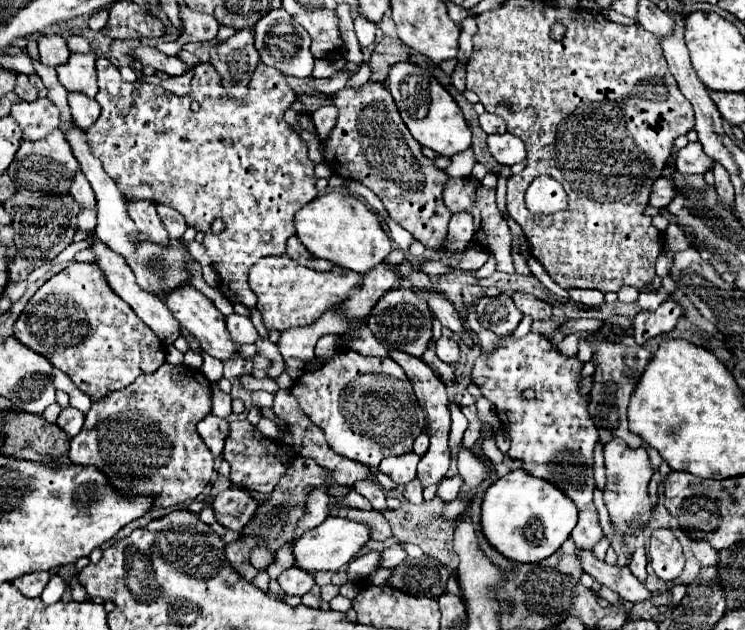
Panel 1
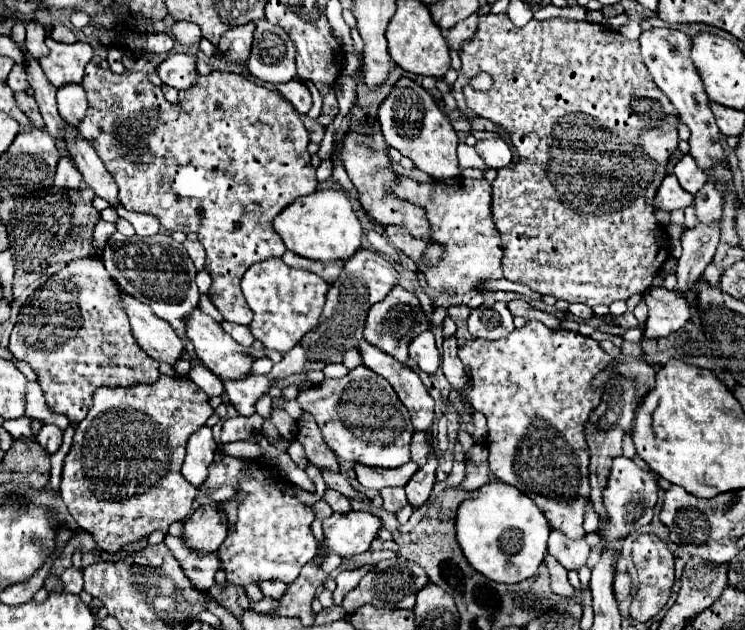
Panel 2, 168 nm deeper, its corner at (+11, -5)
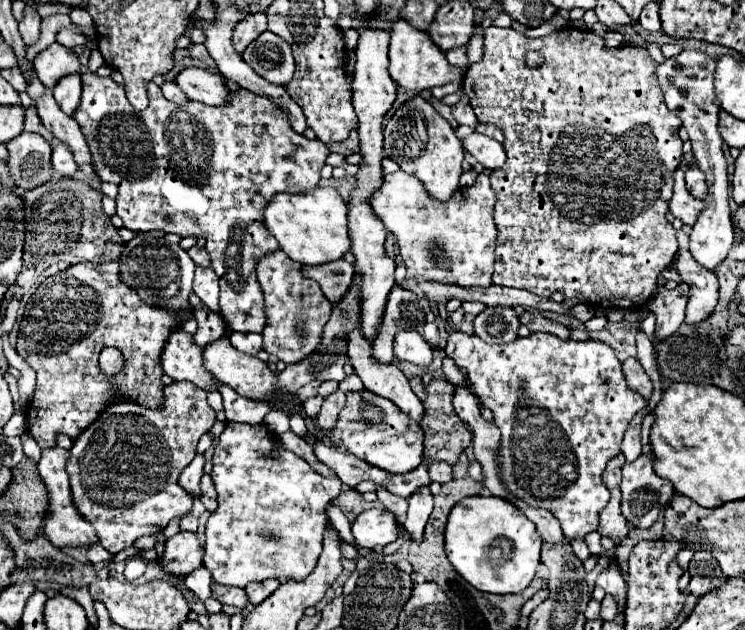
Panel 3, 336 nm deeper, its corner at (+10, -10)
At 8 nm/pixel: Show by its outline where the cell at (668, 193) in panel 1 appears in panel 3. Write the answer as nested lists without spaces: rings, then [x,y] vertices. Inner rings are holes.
[[[679,168],[675,172],[675,192],[673,192],[673,198],[669,202],[669,210],[675,218],[679,218],[683,224],[687,226],[693,226],[697,222],[697,214],[701,212],[701,206],[705,206],[705,202],[693,198],[687,188],[685,188],[685,182],[683,182],[683,176],[685,176],[685,168]]]

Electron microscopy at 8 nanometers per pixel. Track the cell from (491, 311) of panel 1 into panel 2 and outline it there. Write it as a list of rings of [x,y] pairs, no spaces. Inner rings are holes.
[[[494,303],[490,307],[480,305],[472,309],[468,317],[468,331],[472,337],[482,339],[502,339],[514,331],[512,313],[508,311],[506,303]]]

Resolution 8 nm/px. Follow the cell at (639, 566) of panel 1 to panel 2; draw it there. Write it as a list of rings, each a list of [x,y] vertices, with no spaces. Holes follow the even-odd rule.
[[[618,571],[614,577],[614,593],[618,601],[624,601],[630,597],[630,589],[632,589],[632,577],[628,571]]]

